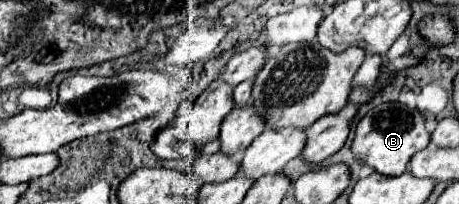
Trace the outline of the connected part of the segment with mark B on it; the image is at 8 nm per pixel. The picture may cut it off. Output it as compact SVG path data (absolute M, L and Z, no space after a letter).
M385 102L369 110L357 124L353 138L353 152L365 154L363 162L367 166L373 166L379 174L399 176L407 170L413 154L427 148L429 142L431 142L431 134L427 132L425 118L417 108L409 108L399 102Z

